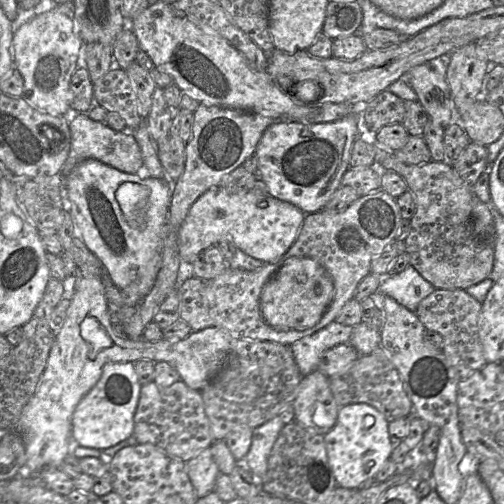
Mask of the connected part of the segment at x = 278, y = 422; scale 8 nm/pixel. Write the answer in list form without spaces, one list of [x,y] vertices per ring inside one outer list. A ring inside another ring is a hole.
[[[276,416],[253,429],[252,442],[244,458],[244,465],[255,476],[265,476],[272,448],[284,426],[283,420]]]

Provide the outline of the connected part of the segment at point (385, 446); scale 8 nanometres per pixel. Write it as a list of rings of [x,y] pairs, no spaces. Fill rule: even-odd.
[[[367,403],[341,407],[334,427],[324,434],[324,441],[337,485],[347,489],[372,485],[373,477],[389,460],[394,447],[389,435],[389,421],[382,412]]]

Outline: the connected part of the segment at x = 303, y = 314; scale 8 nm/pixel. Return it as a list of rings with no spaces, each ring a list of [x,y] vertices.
[[[290,257],[263,287],[260,312],[264,321],[275,329],[305,330],[322,318],[334,293],[333,278],[320,263],[309,257]]]

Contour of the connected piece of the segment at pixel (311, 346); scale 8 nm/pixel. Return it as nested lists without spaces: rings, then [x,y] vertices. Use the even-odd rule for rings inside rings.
[[[334,321],[322,330],[294,342],[291,349],[301,374],[305,376],[316,370],[322,355],[334,346],[348,343],[352,332],[352,326]]]

